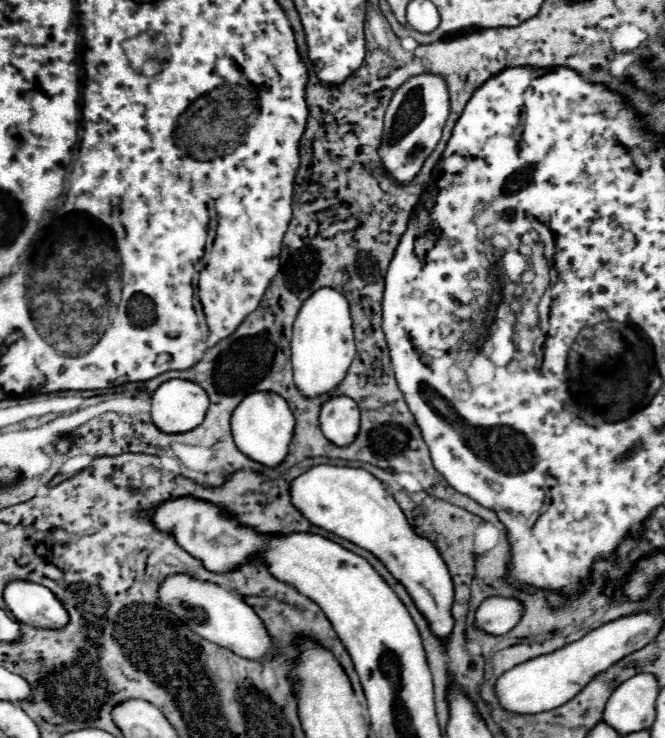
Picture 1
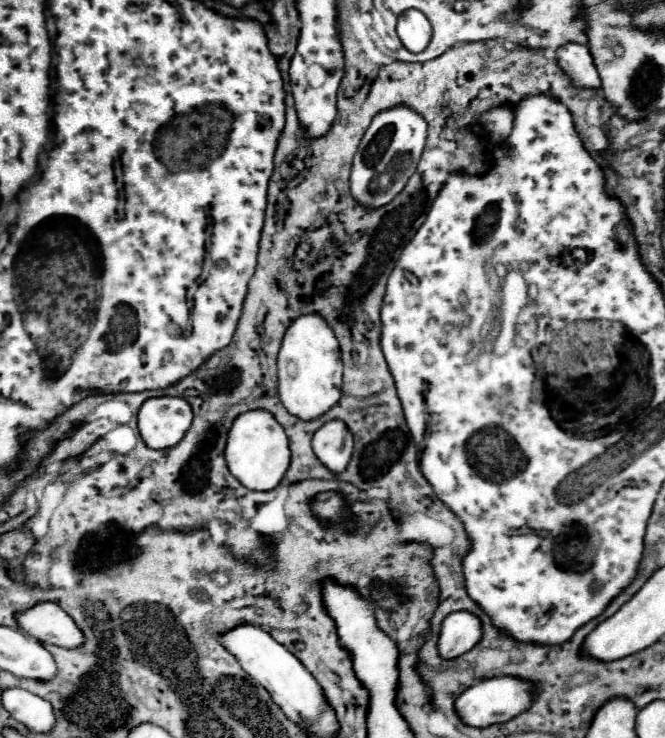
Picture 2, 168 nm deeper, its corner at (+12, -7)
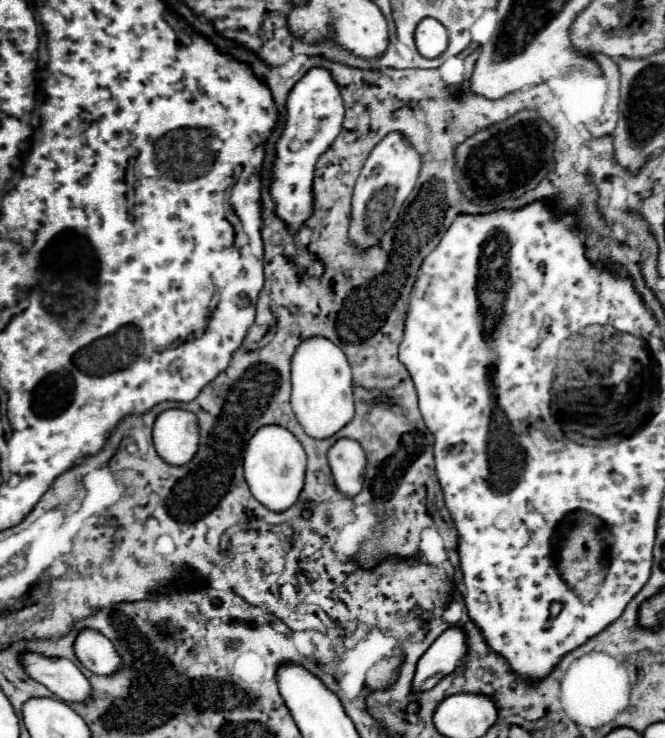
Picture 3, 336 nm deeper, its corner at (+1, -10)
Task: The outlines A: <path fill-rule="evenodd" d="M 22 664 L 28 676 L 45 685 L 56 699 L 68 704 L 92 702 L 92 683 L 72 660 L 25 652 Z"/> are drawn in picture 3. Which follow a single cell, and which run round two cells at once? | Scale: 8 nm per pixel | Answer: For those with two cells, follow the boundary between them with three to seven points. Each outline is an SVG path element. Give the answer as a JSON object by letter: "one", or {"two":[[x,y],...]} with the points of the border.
{"A":"one"}

